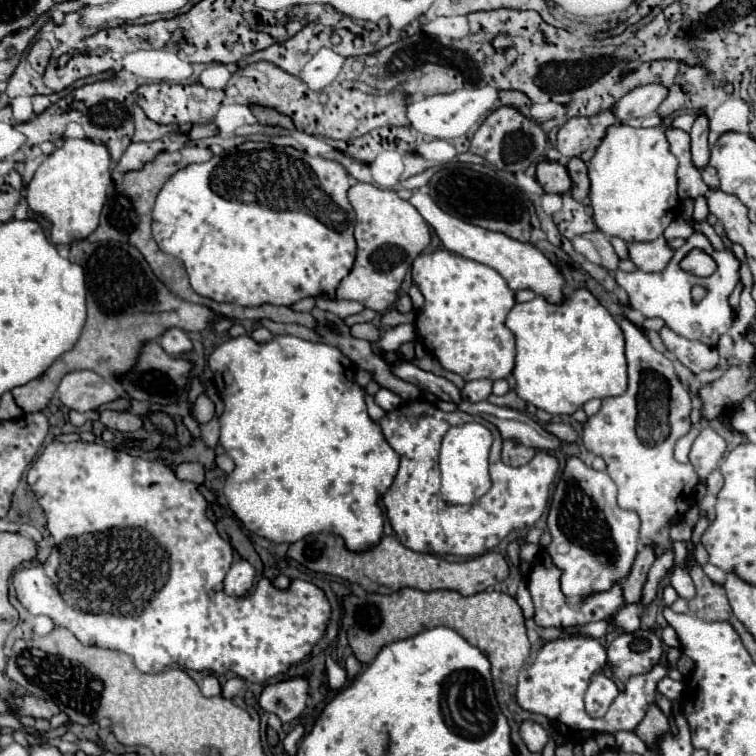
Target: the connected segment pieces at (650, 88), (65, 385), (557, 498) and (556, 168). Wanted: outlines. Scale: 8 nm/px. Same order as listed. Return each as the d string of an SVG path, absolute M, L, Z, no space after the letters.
M660 83L640 85L640 87L632 89L630 93L626 93L614 105L614 113L616 113L616 117L620 117L622 123L628 119L642 119L642 117L656 113L656 109L660 107L660 103L666 97L668 97L668 89Z
M70 371L58 385L60 401L74 411L92 411L118 397L114 387L94 371Z
M568 457L562 477L554 489L548 513L548 531L552 543L546 551L562 573L562 593L572 605L596 591L606 591L614 581L630 573L638 553L640 517L636 511L626 511L616 503L616 485L606 471L596 471L578 457Z
M540 161L536 167L536 181L546 193L568 193L572 187L568 169L558 161Z

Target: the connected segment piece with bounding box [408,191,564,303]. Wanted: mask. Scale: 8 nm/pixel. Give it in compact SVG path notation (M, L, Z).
M412 191L408 201L418 209L418 213L424 217L424 221L430 225L430 229L440 237L442 245L448 251L496 269L506 279L506 283L512 291L532 289L534 293L546 297L552 303L562 301L562 285L564 285L562 275L532 243L520 243L516 239L506 237L504 233L494 233L494 231L476 227L472 223L464 223L458 217L452 217L452 215L444 213L428 195L424 195L420 191Z

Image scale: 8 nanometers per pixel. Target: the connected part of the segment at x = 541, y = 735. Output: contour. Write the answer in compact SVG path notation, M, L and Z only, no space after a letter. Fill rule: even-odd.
M524 721L520 725L520 737L532 753L540 753L548 741L548 731L534 721Z

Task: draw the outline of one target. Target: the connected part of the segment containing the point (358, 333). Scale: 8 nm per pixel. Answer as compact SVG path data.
M358 323L358 325L352 325L352 335L360 339L376 341L380 337L380 331L372 323Z

